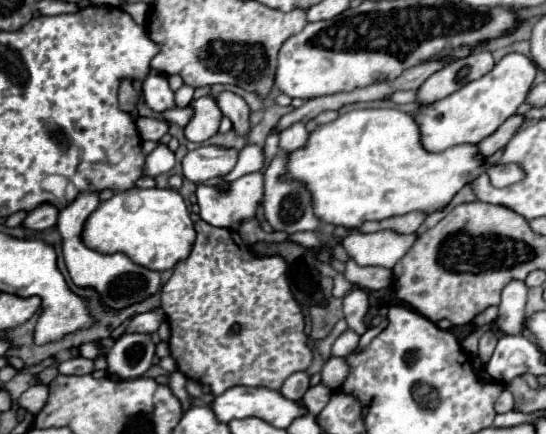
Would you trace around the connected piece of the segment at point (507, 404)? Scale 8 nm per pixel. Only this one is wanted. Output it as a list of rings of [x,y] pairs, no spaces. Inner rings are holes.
[[[504,388],[496,402],[496,412],[510,412],[512,408],[514,408],[514,396]]]

